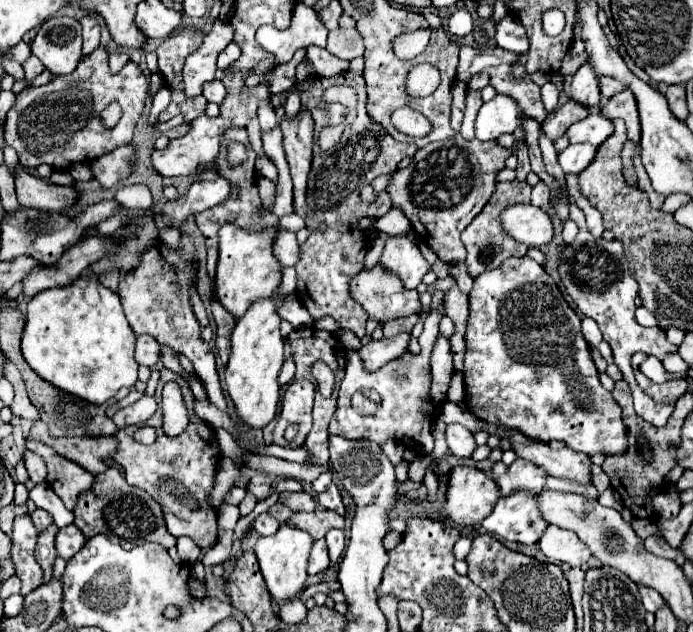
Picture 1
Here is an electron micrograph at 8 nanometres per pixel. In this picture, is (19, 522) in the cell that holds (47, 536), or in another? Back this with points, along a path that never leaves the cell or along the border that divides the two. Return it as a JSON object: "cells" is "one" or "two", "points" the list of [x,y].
{"cells":"two","points":[[39,532],[37,543],[35,546],[35,556],[37,562],[41,565],[41,570],[44,570],[44,583]]}

